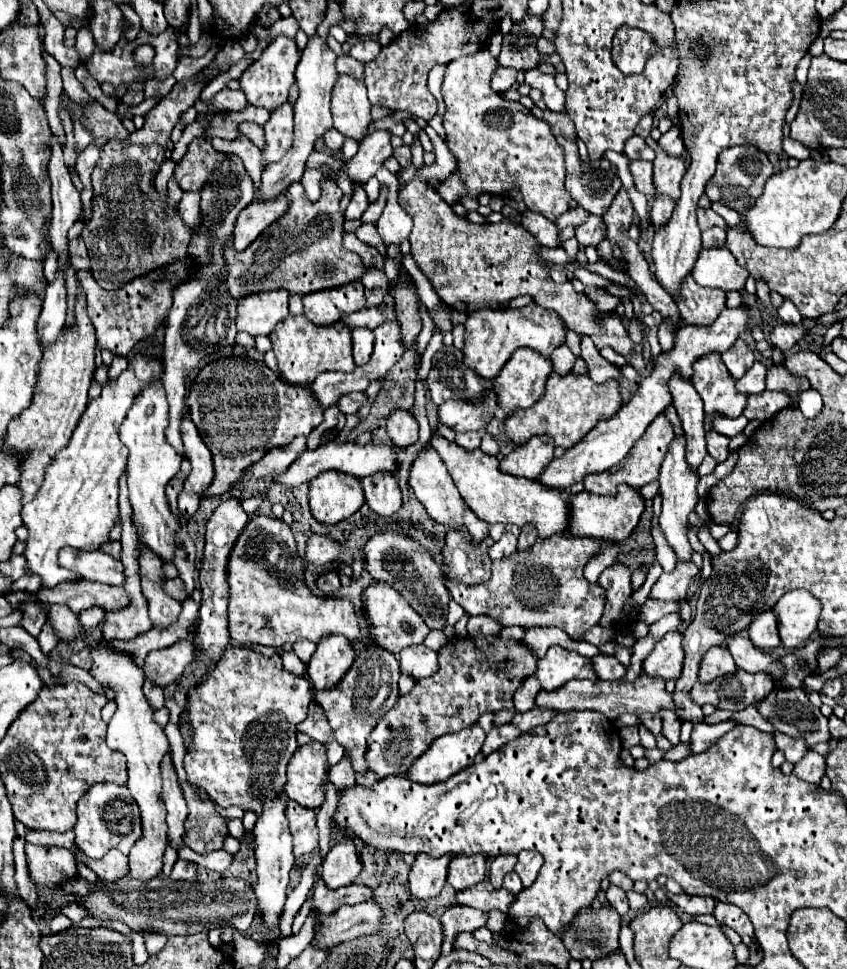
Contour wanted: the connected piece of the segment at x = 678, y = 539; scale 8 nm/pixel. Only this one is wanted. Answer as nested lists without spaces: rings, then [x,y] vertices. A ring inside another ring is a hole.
[[[685,436],[681,438],[673,438],[669,448],[667,448],[667,454],[665,454],[665,460],[663,460],[663,466],[661,466],[661,472],[659,472],[659,484],[661,484],[661,500],[663,500],[663,512],[661,512],[661,530],[667,538],[667,542],[673,546],[675,554],[679,560],[691,560],[691,554],[693,554],[693,548],[689,546],[689,540],[687,540],[687,516],[689,512],[695,508],[697,504],[697,482],[699,482],[699,476],[697,472],[693,472],[689,466],[687,466],[687,460],[683,458],[685,454]]]

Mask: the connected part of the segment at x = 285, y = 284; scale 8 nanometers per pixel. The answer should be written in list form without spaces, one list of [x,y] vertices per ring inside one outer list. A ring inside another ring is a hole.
[[[323,178],[321,190],[323,192],[319,196],[319,202],[311,202],[305,196],[305,190],[303,190],[301,182],[291,184],[289,190],[287,190],[289,210],[279,220],[275,220],[269,228],[265,228],[261,232],[261,236],[247,250],[243,250],[243,252],[235,252],[233,248],[225,250],[225,258],[227,258],[227,266],[229,266],[227,286],[229,286],[229,292],[233,294],[233,298],[241,298],[241,296],[265,292],[265,290],[275,290],[275,288],[285,288],[291,294],[305,296],[305,294],[311,294],[311,292],[329,290],[329,288],[335,288],[335,286],[347,286],[347,284],[353,284],[353,282],[361,280],[361,276],[367,270],[361,256],[345,250],[343,244],[341,244],[345,214],[339,208],[339,202],[341,202],[343,192],[339,190],[339,186],[331,178]]]

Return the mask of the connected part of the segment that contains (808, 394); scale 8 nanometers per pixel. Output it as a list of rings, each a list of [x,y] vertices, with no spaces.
[[[809,388],[797,394],[797,408],[801,408],[803,416],[807,418],[815,418],[821,412],[821,406],[823,406],[823,400],[817,390]]]

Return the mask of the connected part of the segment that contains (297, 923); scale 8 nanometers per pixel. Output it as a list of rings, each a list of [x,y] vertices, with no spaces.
[[[311,890],[305,901],[305,904],[301,906],[301,910],[299,910],[299,914],[297,914],[297,916],[295,916],[295,920],[293,920],[293,934],[297,934],[297,932],[301,930],[301,926],[303,926],[303,922],[305,922],[305,918],[307,918],[307,914],[309,914],[309,910],[311,910]]]

